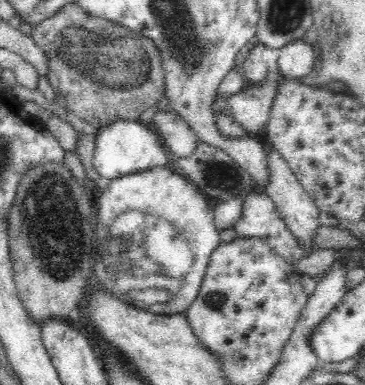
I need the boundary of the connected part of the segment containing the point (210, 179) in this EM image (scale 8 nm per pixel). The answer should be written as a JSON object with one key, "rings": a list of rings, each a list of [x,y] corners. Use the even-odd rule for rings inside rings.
{"rings":[[[199,141],[191,156],[171,158],[171,168],[175,173],[190,181],[207,197],[216,197],[223,201],[237,194],[248,193],[255,187],[252,177],[237,162],[233,161],[224,150]]]}

